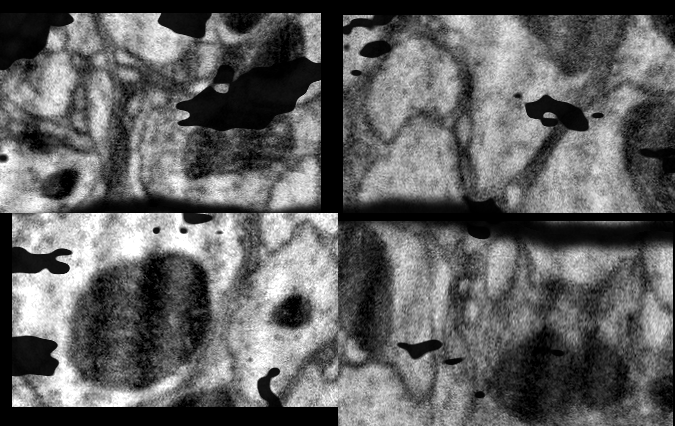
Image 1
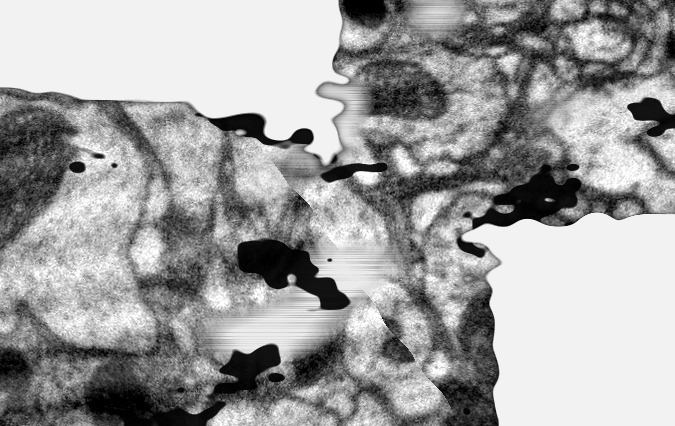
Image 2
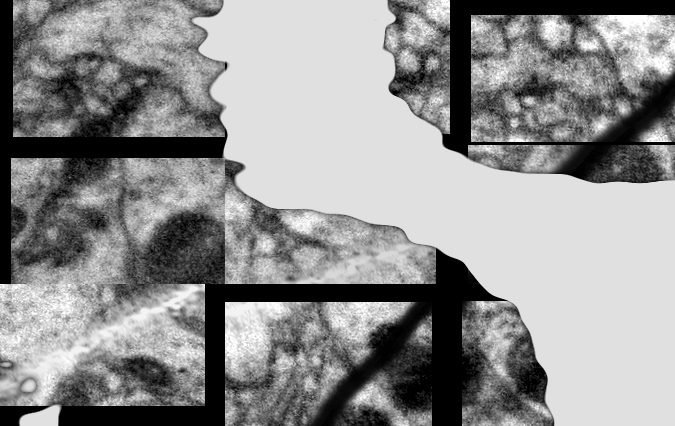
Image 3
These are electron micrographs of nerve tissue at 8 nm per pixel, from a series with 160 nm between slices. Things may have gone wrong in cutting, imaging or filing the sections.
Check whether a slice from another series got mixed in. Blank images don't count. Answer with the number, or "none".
none

